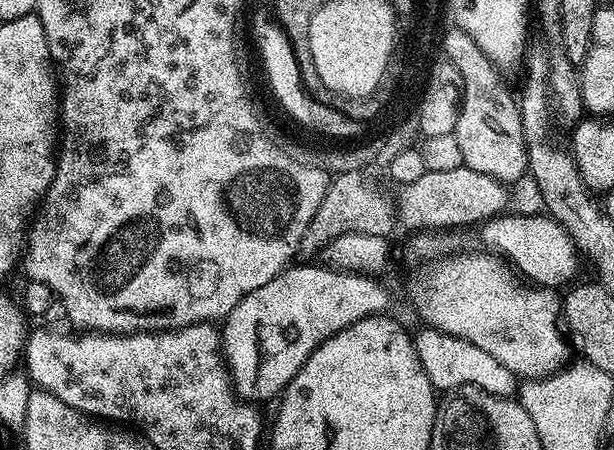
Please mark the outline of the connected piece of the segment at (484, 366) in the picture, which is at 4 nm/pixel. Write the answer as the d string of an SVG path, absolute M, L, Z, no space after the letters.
M421 326L412 339L415 354L419 354L419 362L434 389L454 390L470 384L481 387L491 395L503 397L514 395L513 391L519 384L518 376L511 370L507 370L507 366L503 366L503 362L498 362L492 354L487 354L487 350L479 350L479 346L475 346L463 338L440 332L438 328L428 326Z

